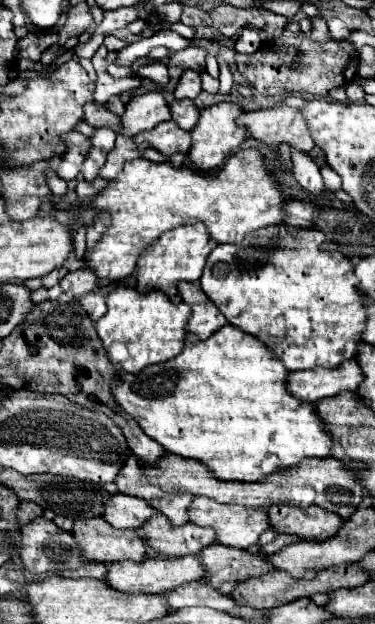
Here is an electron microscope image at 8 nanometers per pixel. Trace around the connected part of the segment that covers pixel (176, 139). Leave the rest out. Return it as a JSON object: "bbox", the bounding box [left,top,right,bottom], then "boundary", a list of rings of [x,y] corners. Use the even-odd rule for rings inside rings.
{"bbox":[143,120,191,156],"boundary":[[[173,120],[161,122],[153,130],[143,132],[143,138],[151,142],[151,146],[157,148],[165,156],[171,156],[177,152],[187,154],[191,148],[191,132],[179,128]]]}

